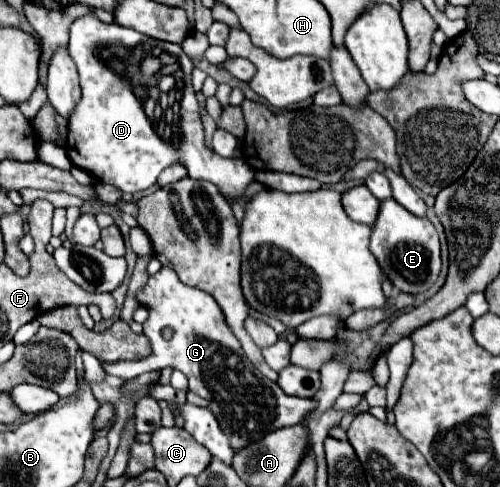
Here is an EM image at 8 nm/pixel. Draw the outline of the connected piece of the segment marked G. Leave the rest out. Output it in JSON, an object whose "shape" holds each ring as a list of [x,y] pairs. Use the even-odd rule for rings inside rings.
{"shape":[[[167,266],[149,278],[147,286],[137,294],[137,298],[149,310],[143,332],[151,340],[153,352],[151,356],[135,362],[111,364],[101,360],[101,366],[107,374],[129,380],[143,372],[161,370],[167,366],[181,370],[189,378],[189,390],[209,402],[209,410],[217,418],[221,430],[227,434],[235,452],[257,442],[257,438],[265,438],[265,434],[271,434],[273,430],[303,422],[305,414],[313,410],[311,398],[287,396],[275,382],[265,378],[249,362],[249,358],[245,358],[237,336],[229,330],[225,316],[211,294],[185,286]],[[165,328],[173,330],[169,340],[163,338]]]}

